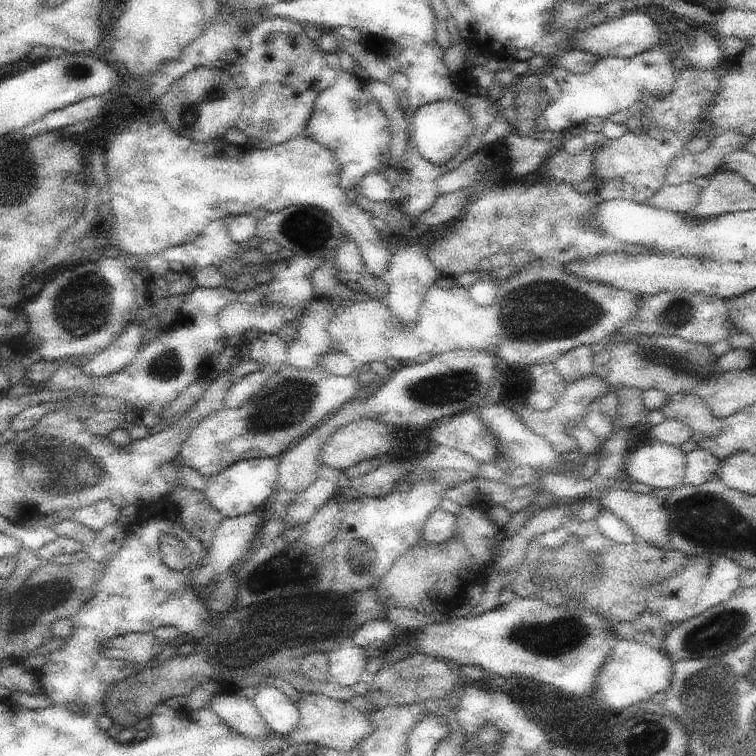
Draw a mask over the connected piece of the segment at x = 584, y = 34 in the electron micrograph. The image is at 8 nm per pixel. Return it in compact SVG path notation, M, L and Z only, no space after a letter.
M632 10L625 13L623 16L612 17L612 20L606 20L590 30L582 30L582 32L576 32L576 35L570 42L572 42L571 50L581 50L591 52L598 58L602 57L624 57L632 58L638 56L638 54L648 50L648 48L654 48L656 44L660 44L662 38L662 30L658 26L658 22L654 21L652 16L648 16L641 11Z

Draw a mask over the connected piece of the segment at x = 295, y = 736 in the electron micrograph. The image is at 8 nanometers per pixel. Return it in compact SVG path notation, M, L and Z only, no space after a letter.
M305 691L297 704L300 720L298 726L288 735L291 744L312 743L332 747L346 755L362 740L374 732L369 715L364 715L350 701L333 699L317 691Z

